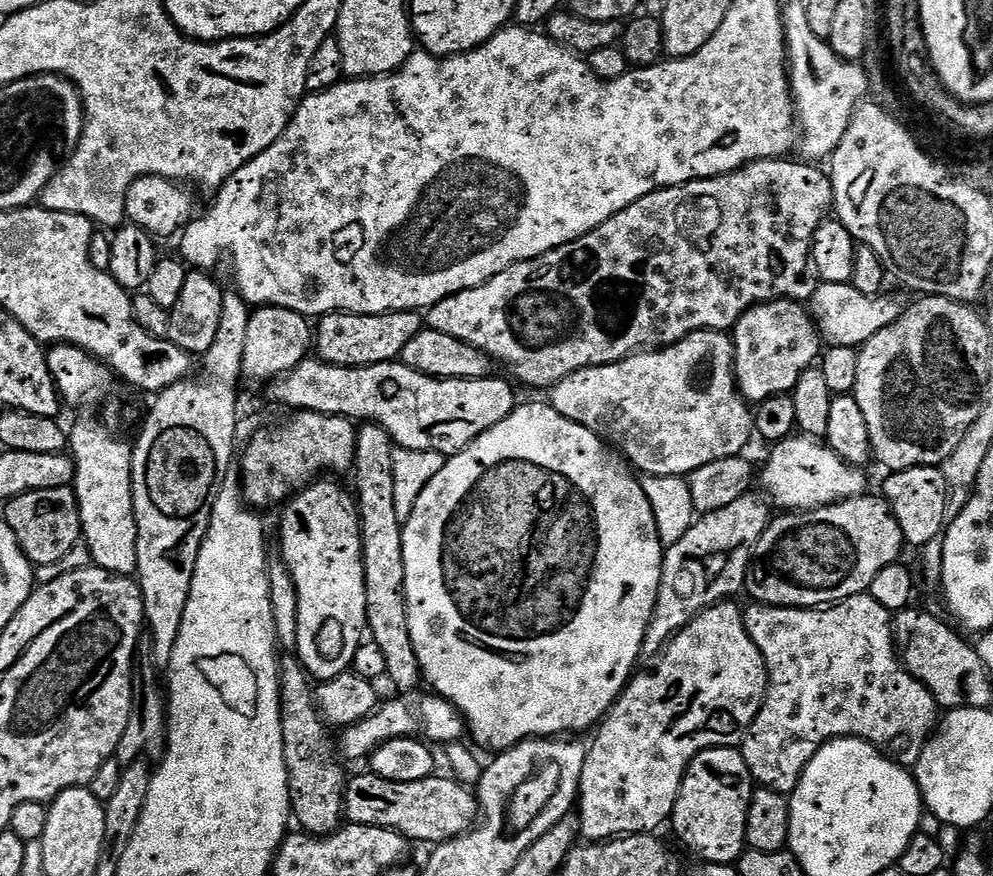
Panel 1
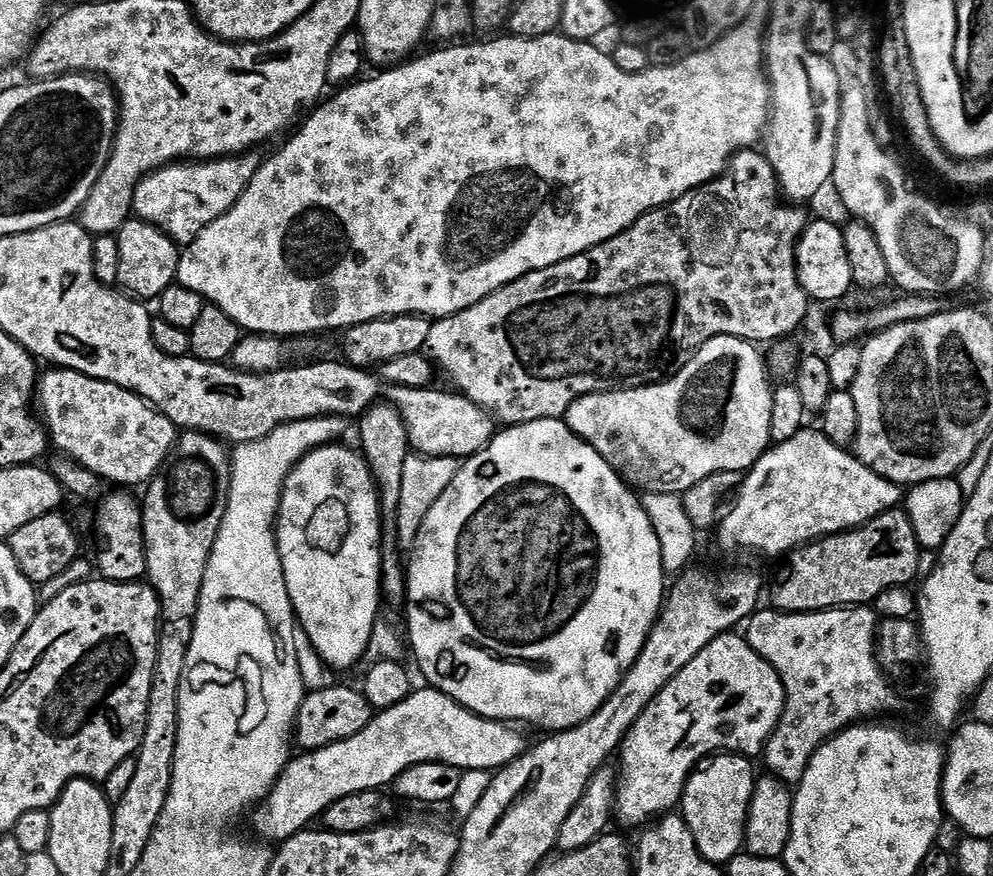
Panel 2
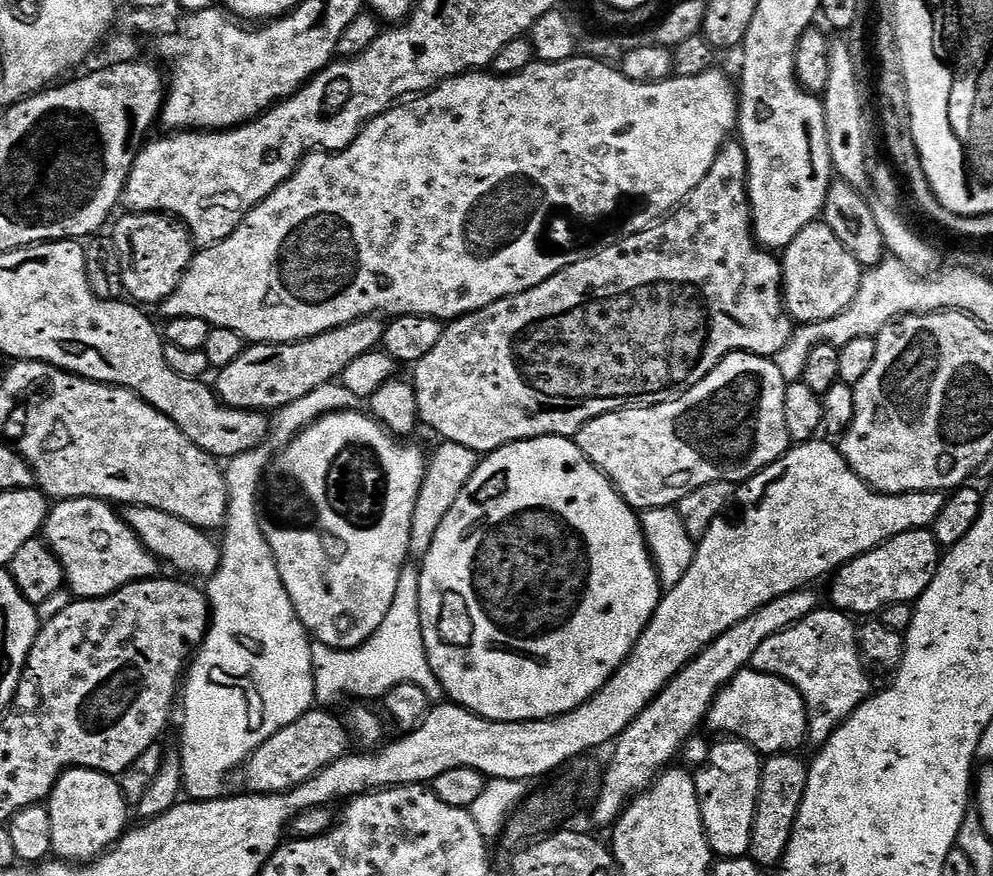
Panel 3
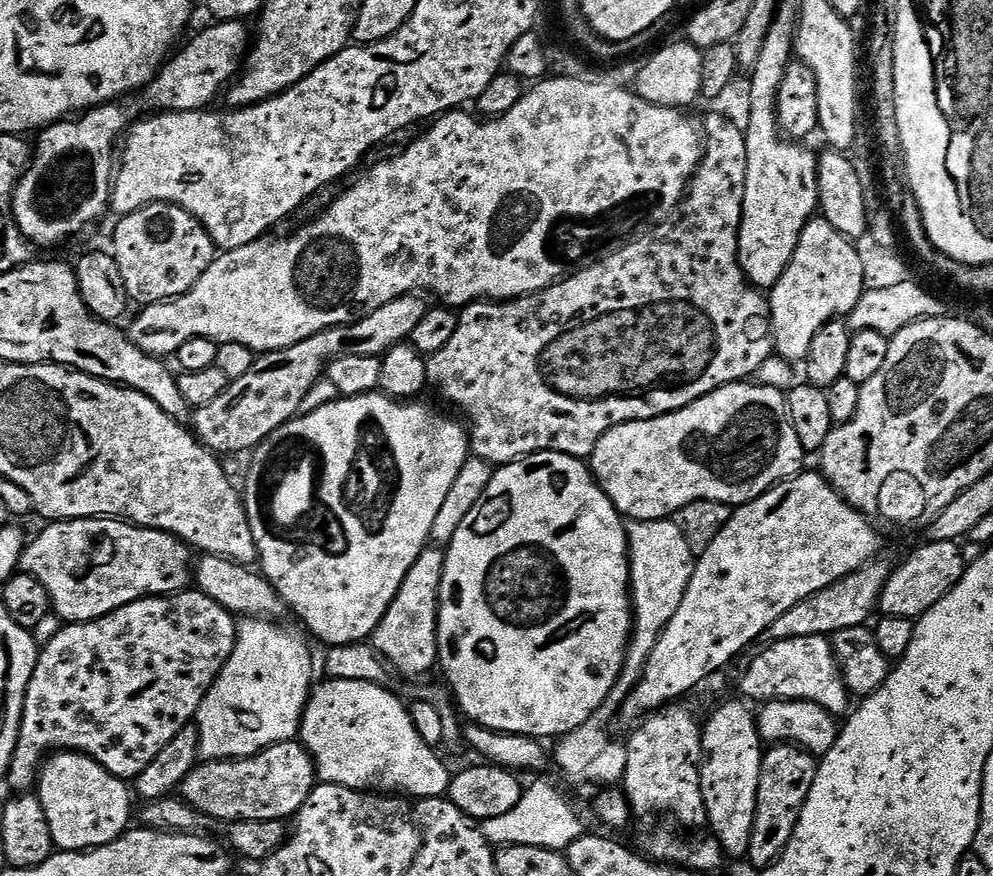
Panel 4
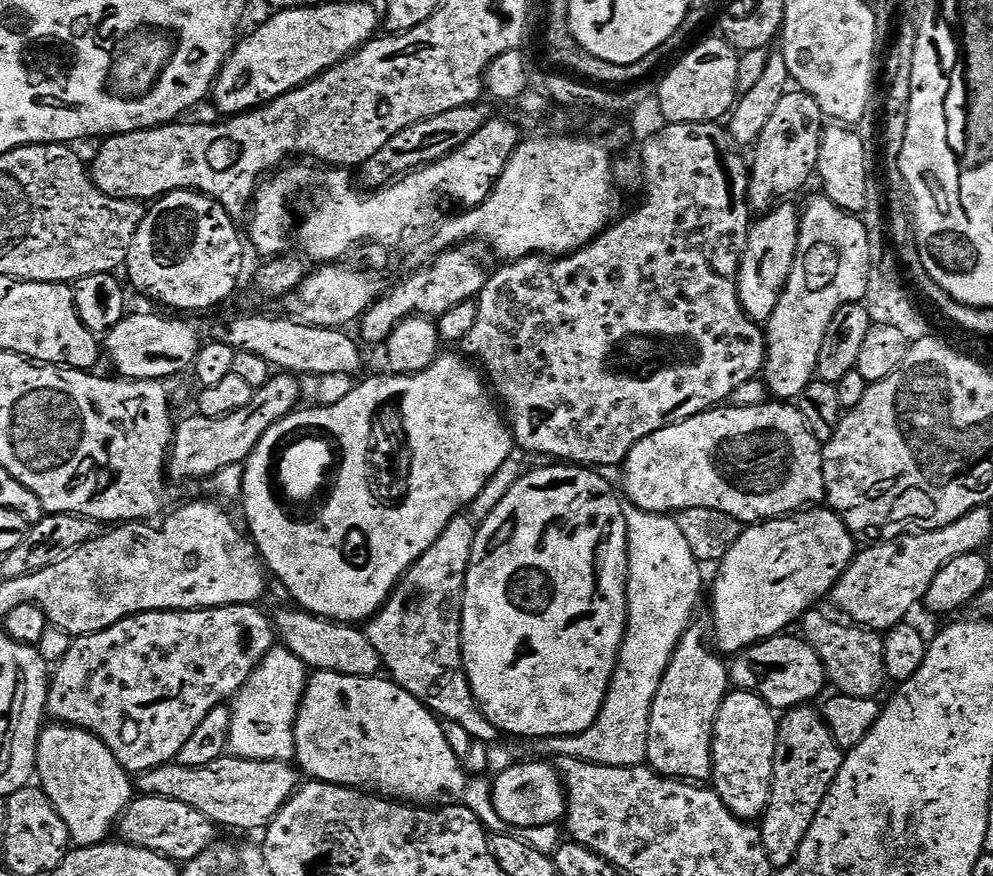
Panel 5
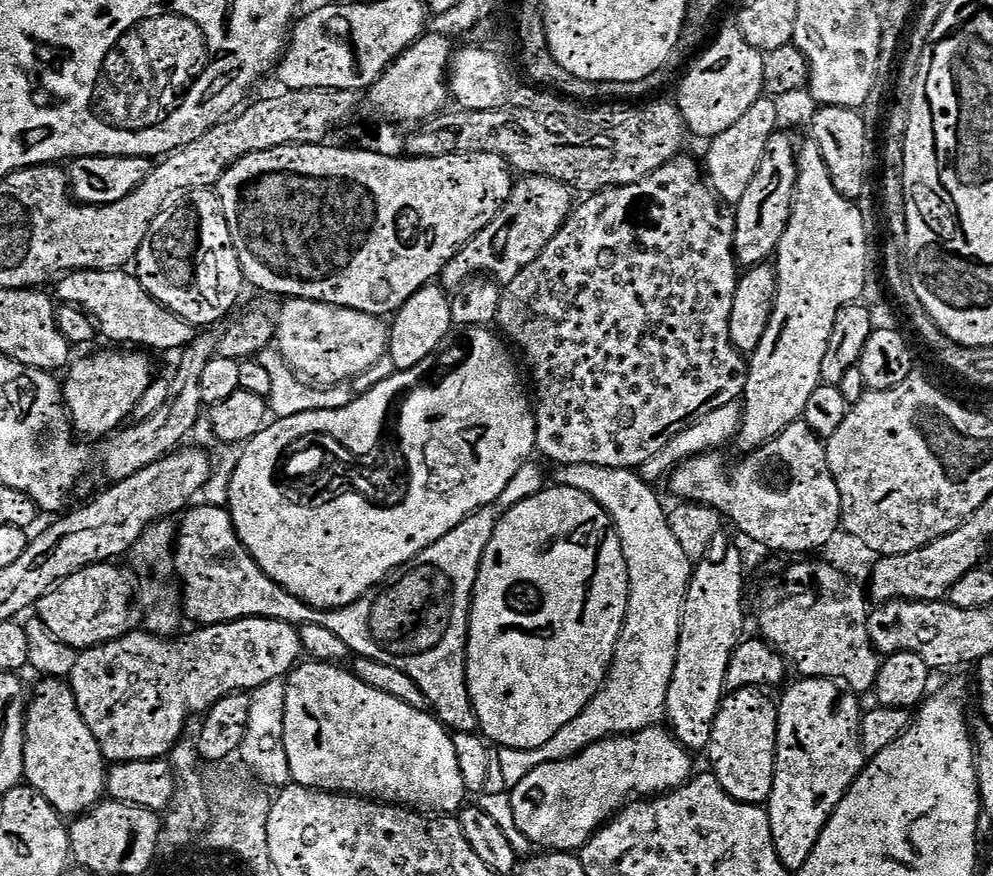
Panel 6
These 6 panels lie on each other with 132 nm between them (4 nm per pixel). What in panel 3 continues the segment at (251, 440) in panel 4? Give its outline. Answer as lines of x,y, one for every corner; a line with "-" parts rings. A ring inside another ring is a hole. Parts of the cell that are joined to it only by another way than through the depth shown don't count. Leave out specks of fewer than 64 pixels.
379,315
363,316
349,324
311,336
309,340
296,340
292,344
252,344
245,347
244,353
234,358
230,366
221,368
215,373
214,391
220,397
220,401
230,405
231,408
241,408
247,412
275,413
287,404
301,403
307,396
311,396
314,390
331,385
331,380
339,381
344,375
346,366
350,366
354,358
362,358
362,354
373,353
383,345
385,327
385,321

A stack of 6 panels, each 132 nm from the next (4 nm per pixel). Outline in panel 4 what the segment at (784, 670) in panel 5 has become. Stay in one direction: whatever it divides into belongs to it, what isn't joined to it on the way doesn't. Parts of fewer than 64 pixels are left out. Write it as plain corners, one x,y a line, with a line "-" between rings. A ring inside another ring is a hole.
829,637
790,638
777,640
767,646
769,648
765,652
758,653
749,662
748,669
740,680
740,688
745,692
743,693
745,697
764,696
763,698
809,700
822,706
837,718
843,717
849,711
850,693
844,676
840,673
840,663
836,660

